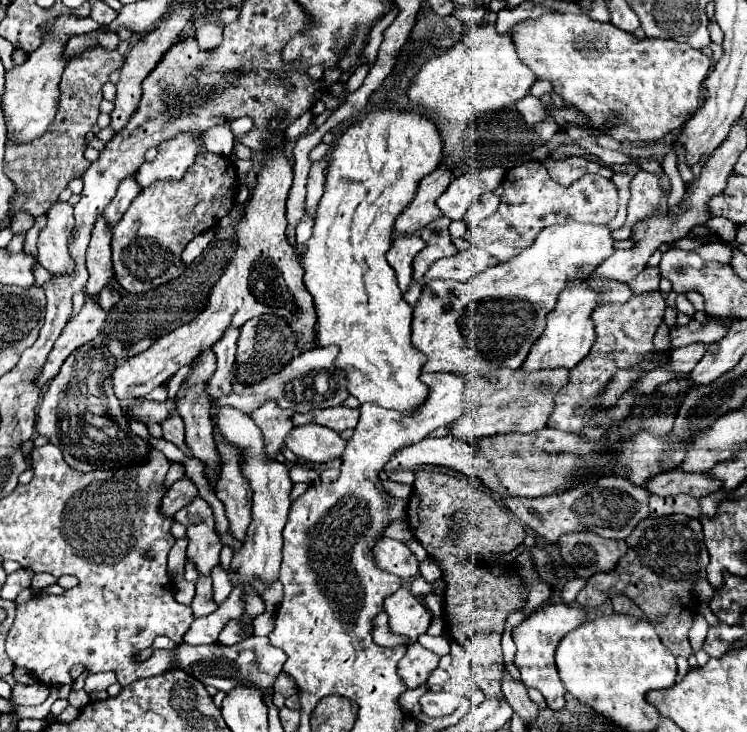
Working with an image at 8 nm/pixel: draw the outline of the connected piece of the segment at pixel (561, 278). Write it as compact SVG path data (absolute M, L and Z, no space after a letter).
M566 223L542 229L530 247L524 247L520 255L506 263L498 263L488 267L486 271L474 275L466 283L458 281L430 281L414 307L412 319L412 345L426 355L426 363L422 371L438 373L448 371L464 377L484 375L494 383L498 379L500 369L520 369L530 347L542 335L546 327L546 317L554 309L558 295L566 289L572 279L588 279L594 267L602 263L602 259L614 253L614 237L612 229L606 225L594 223Z

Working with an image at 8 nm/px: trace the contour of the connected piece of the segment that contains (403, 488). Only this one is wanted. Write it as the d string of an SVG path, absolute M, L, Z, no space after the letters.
M382 481L382 487L388 495L392 497L398 497L398 499L408 499L410 493L412 493L412 487L410 485L404 485L404 483L390 483L390 481Z

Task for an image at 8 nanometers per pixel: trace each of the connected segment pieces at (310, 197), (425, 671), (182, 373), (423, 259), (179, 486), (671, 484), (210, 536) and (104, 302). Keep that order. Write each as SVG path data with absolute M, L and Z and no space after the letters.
M316 161L312 167L310 167L310 175L308 175L308 195L306 195L306 213L310 217L314 217L314 211L316 211L316 205L318 201L322 199L322 191L324 191L324 169L326 169L326 163L324 161Z
M420 643L406 647L404 659L398 663L398 675L404 679L408 689L424 685L428 675L438 667L440 655L424 649Z
M188 365L188 367L182 367L168 383L166 383L166 387L168 387L168 395L174 395L178 389L180 389L180 385L186 381L186 375L190 375L190 371L192 371L192 365Z
M440 217L436 221L432 221L430 225L426 225L422 231L420 231L420 237L422 241L426 243L426 247L416 255L414 259L414 279L420 283L424 273L428 271L428 267L442 259L442 257L452 257L456 253L456 247L450 239L450 231L448 231L448 225L452 221L446 219L446 217Z
M182 477L172 487L168 487L168 491L162 499L162 513L172 517L178 509L182 509L186 503L190 503L190 499L194 499L194 495L198 495L194 481L190 477Z
M678 469L678 471L668 471L662 475L656 475L654 479L648 479L646 489L660 497L670 497L680 493L686 493L692 497L704 497L722 487L716 479L706 479L704 473L684 473Z
M196 497L190 505L174 515L174 519L188 527L188 561L196 567L200 577L210 577L210 571L220 563L222 543L214 527L212 507Z
M104 287L100 293L98 293L98 303L102 305L102 311L110 311L120 299L120 293L116 289L110 289L110 287Z

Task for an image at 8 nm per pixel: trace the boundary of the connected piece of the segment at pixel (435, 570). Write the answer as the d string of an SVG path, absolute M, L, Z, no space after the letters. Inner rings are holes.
M428 557L422 565L420 565L420 573L424 575L424 579L429 583L434 583L442 577L442 571L440 567L436 565L436 561L432 557Z

